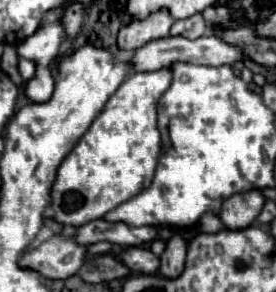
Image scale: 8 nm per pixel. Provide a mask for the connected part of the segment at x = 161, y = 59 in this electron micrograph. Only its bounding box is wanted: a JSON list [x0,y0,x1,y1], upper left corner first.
[129,33,243,71]

